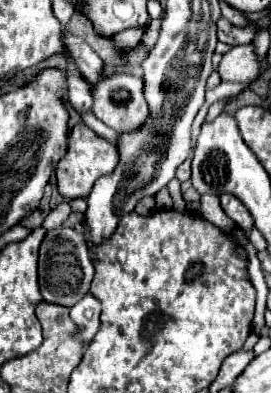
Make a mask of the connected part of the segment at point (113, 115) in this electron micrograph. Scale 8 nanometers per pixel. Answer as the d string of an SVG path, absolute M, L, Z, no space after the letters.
M118 73L112 77L106 77L102 85L92 87L94 95L94 115L108 127L116 129L118 133L136 133L146 119L150 117L150 107L144 99L144 79L134 73Z

